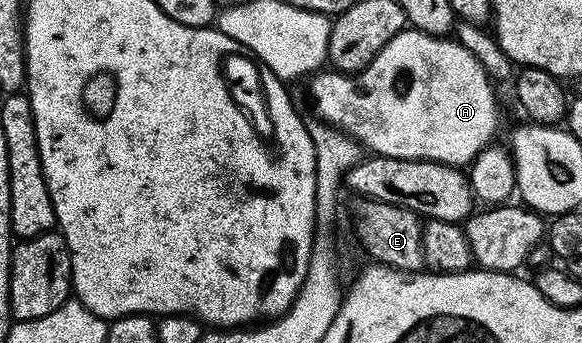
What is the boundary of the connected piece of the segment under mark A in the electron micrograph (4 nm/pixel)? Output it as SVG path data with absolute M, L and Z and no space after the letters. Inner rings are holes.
M405 28L397 36L393 36L393 40L389 40L389 44L385 44L385 48L381 48L381 52L377 52L375 59L366 68L360 70L359 73L316 73L310 79L310 82L312 81L311 102L315 105L314 117L354 138L364 151L370 152L372 155L380 154L381 156L396 158L397 160L429 160L430 162L440 162L446 166L457 166L460 168L470 167L476 156L486 146L492 145L496 141L495 133L499 130L499 102L495 99L495 90L491 87L491 78L487 75L486 68L479 63L478 56L469 47L462 46L461 43L454 42L453 39L454 37L451 36L426 34L423 30Z

